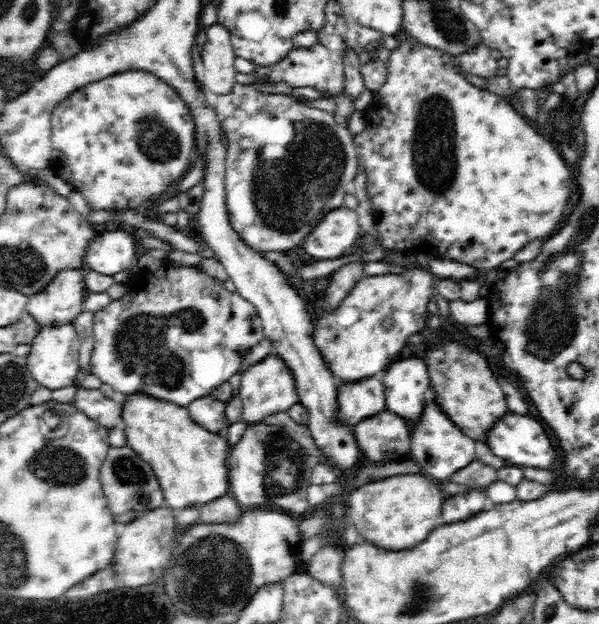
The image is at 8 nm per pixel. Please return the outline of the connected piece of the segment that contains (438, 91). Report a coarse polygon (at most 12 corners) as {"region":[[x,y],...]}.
{"region":[[399,42],[354,136],[384,248],[498,269],[576,170]]}

